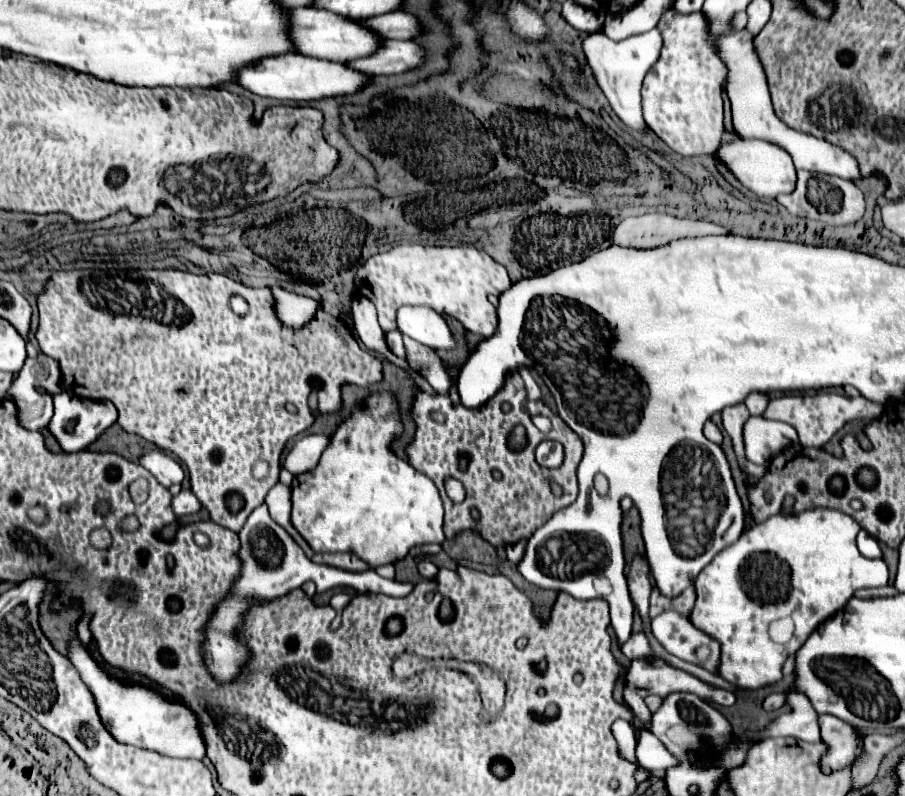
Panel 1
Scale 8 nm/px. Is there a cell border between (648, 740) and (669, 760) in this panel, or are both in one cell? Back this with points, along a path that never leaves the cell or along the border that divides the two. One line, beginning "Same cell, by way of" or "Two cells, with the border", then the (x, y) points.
Same cell, by way of (656, 753)

